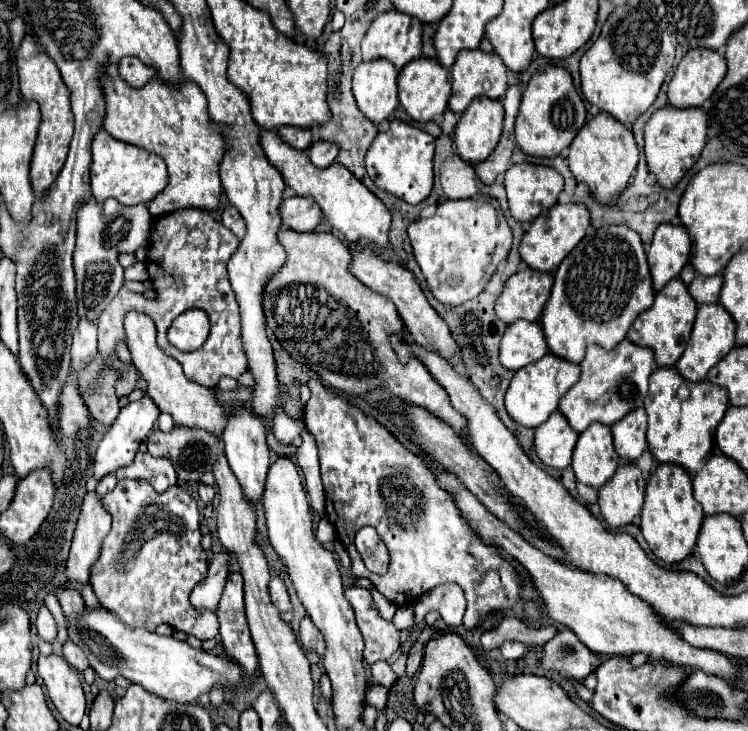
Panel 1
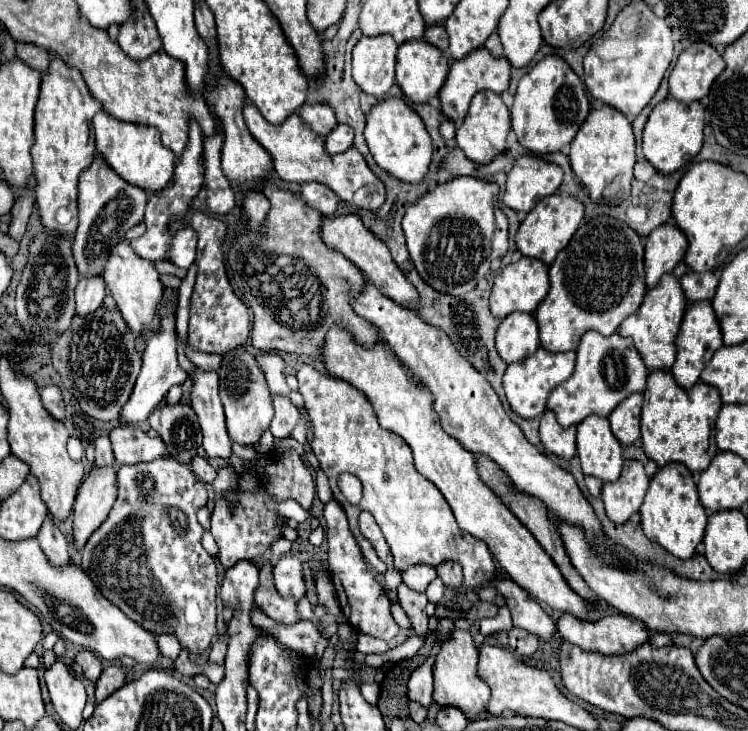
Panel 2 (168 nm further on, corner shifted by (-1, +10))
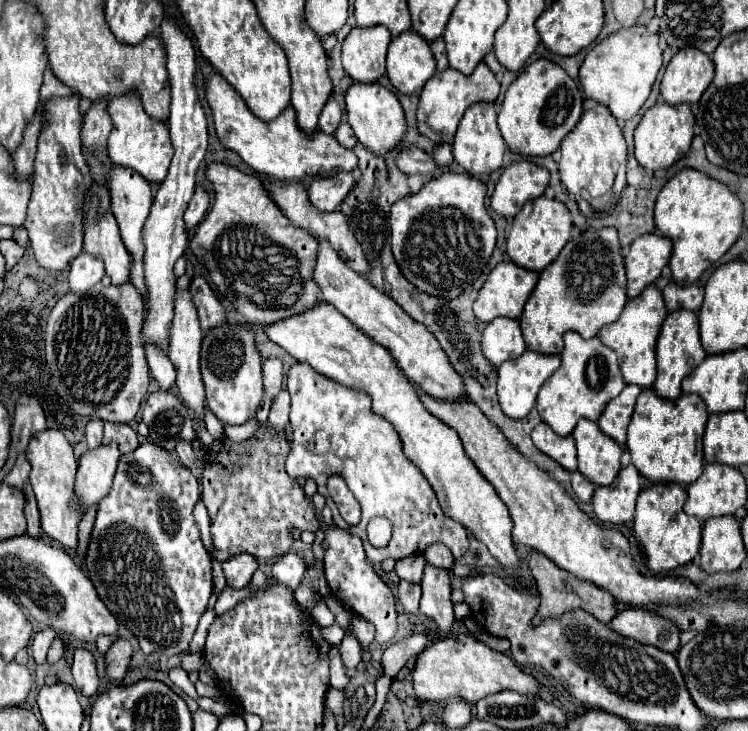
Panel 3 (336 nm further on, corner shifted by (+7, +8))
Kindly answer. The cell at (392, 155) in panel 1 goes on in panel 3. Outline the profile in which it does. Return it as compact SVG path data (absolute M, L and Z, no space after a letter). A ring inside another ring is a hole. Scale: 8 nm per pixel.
M354 84L346 92L346 118L348 124L352 126L358 142L372 154L382 156L386 152L392 152L406 136L408 124L404 110L398 102L398 98L384 88L382 84Z

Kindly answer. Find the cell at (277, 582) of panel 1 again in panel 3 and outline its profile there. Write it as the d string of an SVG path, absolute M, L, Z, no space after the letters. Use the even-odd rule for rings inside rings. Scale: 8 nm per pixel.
M294 552L284 554L274 566L272 566L272 578L284 586L288 586L290 590L296 590L302 574L306 572L306 564L304 560L300 560Z

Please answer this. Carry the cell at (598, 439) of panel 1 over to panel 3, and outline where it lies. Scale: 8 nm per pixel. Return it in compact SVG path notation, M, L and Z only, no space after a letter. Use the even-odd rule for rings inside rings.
M582 418L574 432L580 474L596 486L610 486L620 470L620 446L596 422Z

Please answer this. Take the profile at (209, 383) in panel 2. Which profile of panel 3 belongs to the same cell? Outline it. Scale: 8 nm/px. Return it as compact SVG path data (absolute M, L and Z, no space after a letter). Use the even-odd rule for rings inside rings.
M176 292L176 304L174 304L174 322L170 332L170 352L168 358L174 364L178 376L176 376L176 388L180 394L180 400L192 410L192 414L204 424L204 412L206 412L206 392L204 392L204 380L200 374L200 342L202 342L202 330L198 322L196 308L192 304L190 292Z

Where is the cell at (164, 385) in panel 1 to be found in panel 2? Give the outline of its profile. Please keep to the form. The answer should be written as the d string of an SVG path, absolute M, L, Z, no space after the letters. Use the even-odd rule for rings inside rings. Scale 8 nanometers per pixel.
M122 238L122 242L118 242L118 246L114 246L110 250L110 258L104 266L104 280L122 312L126 324L138 336L138 348L144 350L148 338L156 332L156 326L158 326L156 308L158 308L158 300L162 298L160 274L156 272L154 264L150 260L144 260L138 254L134 254L130 240Z

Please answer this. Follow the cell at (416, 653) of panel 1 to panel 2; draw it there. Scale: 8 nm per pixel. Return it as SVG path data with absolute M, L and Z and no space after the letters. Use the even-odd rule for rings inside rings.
M400 584L398 586L398 600L400 600L400 606L404 608L404 612L408 614L416 634L424 634L428 630L428 614L424 612L424 608L428 604L426 594L416 592L416 590L408 588L406 584Z

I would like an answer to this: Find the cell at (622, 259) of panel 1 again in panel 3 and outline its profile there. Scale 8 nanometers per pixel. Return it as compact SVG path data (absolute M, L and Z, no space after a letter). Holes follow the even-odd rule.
M588 228L584 230L578 238L572 238L564 250L558 254L558 258L546 266L540 272L540 280L530 296L530 300L526 302L526 308L520 316L520 326L522 326L522 334L526 340L526 346L534 352L542 352L542 354L560 354L564 348L564 332L574 330L578 332L582 338L594 338L598 336L600 328L606 324L612 324L620 318L628 296L626 296L626 266L624 266L624 256L622 256L622 246L620 246L620 238L618 238L618 230L616 228Z

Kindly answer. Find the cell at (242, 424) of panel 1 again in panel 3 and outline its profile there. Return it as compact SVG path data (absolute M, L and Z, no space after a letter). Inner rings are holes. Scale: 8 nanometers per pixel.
M230 320L226 328L216 328L202 342L202 380L206 386L206 406L224 426L240 426L256 418L262 402L262 360L250 330Z

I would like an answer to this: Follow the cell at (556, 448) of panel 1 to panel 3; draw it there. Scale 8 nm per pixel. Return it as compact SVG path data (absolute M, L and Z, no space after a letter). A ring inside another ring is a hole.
M540 422L534 432L532 432L534 446L554 458L558 464L562 464L566 470L576 468L576 448L574 448L574 438L572 436L556 436L548 428L548 424Z

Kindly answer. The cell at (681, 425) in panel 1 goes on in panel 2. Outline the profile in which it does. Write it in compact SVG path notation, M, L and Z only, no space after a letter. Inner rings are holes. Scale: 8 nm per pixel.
M654 370L648 376L648 386L644 390L644 406L642 406L642 448L650 460L654 460L660 468L670 462L682 462L690 472L702 472L710 464L706 458L710 446L712 426L716 422L718 410L722 408L720 394L714 386L694 384L692 388L680 388L670 372Z

